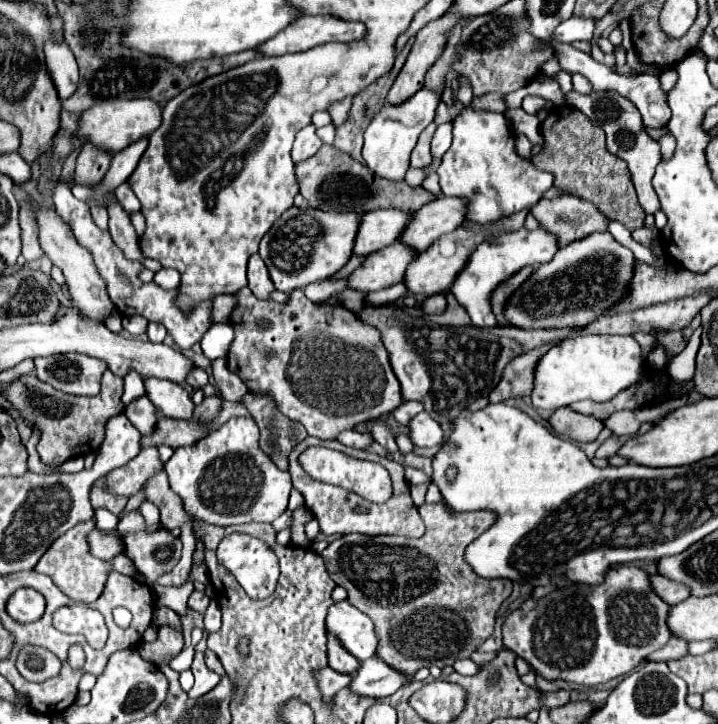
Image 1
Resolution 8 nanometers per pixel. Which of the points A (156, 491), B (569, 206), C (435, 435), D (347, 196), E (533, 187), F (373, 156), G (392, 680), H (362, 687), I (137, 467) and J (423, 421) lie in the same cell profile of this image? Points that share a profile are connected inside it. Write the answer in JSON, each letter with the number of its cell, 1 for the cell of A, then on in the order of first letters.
{"A":1,"B":2,"C":3,"D":4,"E":5,"F":6,"G":7,"H":7,"I":8,"J":3}

